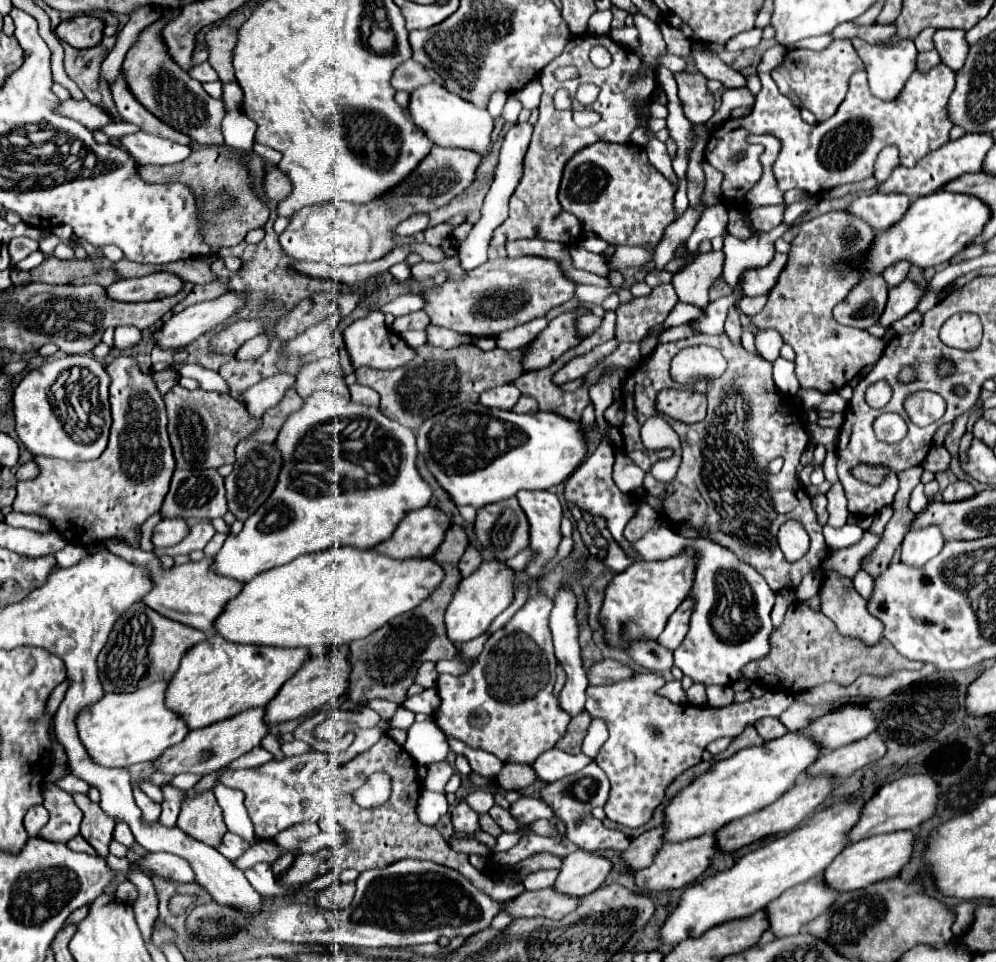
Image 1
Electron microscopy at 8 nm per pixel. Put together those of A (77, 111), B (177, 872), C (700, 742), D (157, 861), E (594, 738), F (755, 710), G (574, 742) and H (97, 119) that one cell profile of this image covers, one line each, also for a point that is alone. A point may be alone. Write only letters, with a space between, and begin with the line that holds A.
A H
B D
C F
E
G

